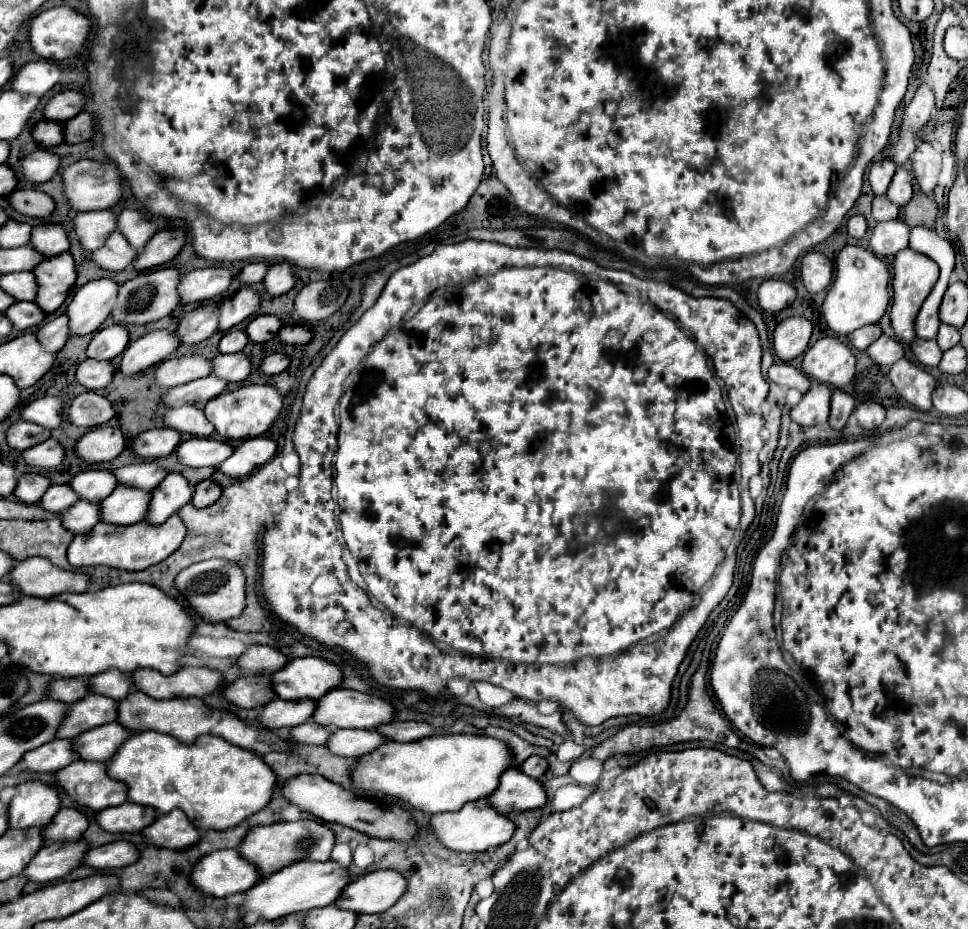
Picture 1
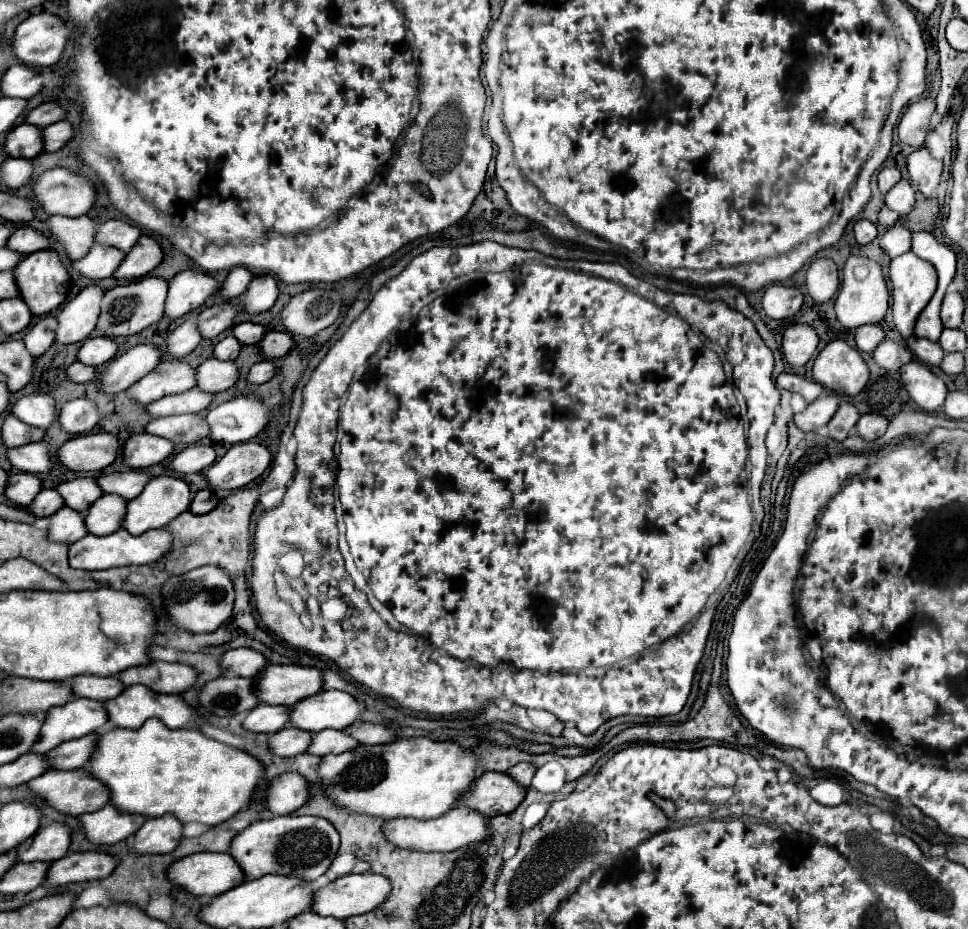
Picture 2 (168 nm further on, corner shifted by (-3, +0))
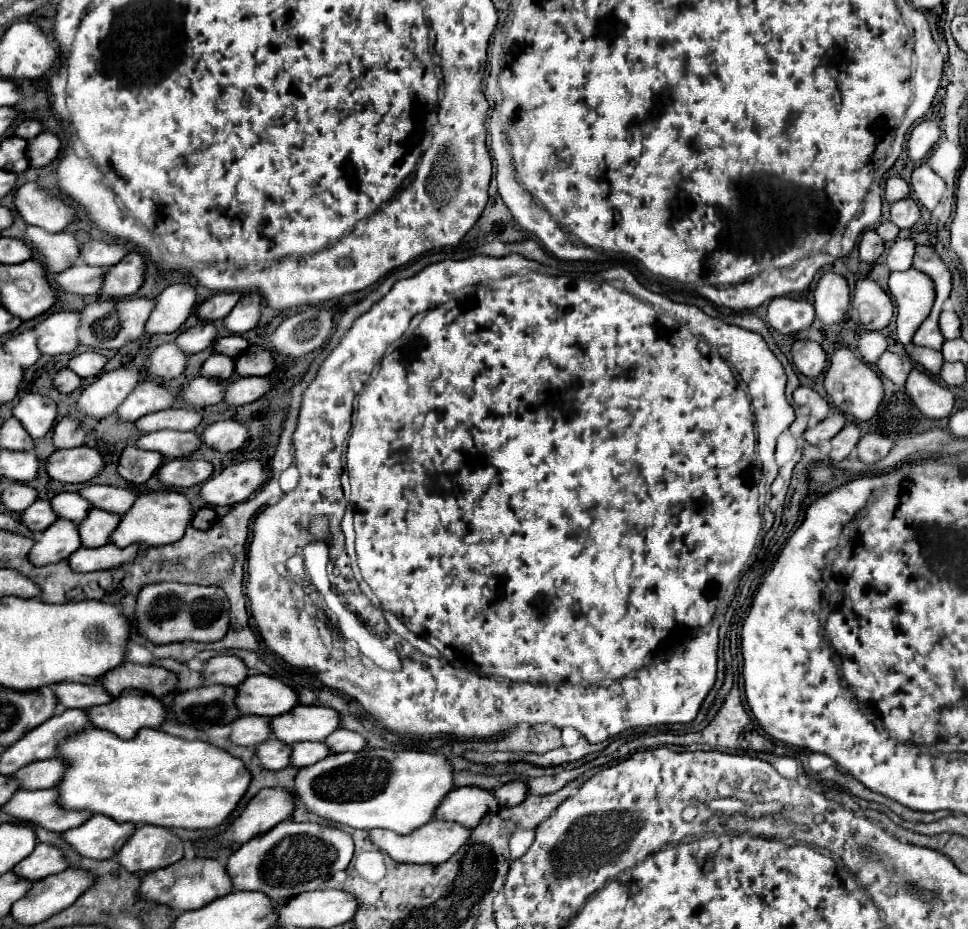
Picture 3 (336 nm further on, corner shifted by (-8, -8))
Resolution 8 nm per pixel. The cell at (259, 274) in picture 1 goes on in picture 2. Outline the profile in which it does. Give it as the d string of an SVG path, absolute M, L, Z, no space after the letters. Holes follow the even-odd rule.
M233 268L229 272L229 276L225 278L225 282L221 284L219 298L221 300L231 300L231 298L241 296L247 290L247 284L251 282L251 278L253 278L253 274L247 268Z

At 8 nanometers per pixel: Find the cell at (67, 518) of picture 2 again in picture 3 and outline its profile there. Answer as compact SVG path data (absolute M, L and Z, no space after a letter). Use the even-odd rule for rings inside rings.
M58 518L50 528L46 528L38 536L38 540L36 540L34 548L30 550L28 558L30 558L32 564L44 566L44 564L66 560L80 546L82 544L80 544L78 526L72 524L72 520Z

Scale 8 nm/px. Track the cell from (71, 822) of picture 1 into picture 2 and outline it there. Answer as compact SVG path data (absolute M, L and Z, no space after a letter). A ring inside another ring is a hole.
M53 822L49 826L41 826L31 840L19 844L17 858L21 862L41 860L51 864L69 852L69 844L71 844L69 830L63 824Z

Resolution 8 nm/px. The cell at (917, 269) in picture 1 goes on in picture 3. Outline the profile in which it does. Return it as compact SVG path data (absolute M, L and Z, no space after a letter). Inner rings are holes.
M912 266L904 272L892 272L888 286L898 308L896 316L898 340L902 344L910 344L914 332L920 328L920 324L932 310L936 298L934 284L928 274Z

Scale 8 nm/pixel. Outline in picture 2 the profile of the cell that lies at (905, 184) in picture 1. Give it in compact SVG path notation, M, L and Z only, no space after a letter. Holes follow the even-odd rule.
M901 180L897 186L891 188L891 192L885 194L885 204L899 212L901 216L909 214L913 210L913 204L915 204L915 192L911 188L911 184L907 180Z

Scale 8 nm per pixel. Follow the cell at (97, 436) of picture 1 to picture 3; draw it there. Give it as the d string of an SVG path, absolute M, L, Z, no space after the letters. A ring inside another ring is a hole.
M78 446L72 450L56 450L46 462L46 472L58 482L76 484L96 478L104 466L104 456L96 448Z

